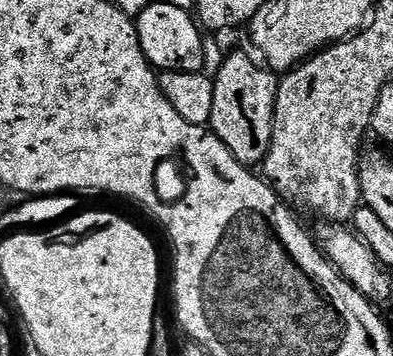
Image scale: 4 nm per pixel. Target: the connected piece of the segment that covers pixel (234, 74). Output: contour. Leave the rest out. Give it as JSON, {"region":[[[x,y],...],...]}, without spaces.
{"region":[[[231,53],[224,59],[219,74],[214,74],[213,115],[209,128],[243,165],[259,167],[266,159],[273,139],[275,100],[280,78],[252,57],[247,53]]]}

